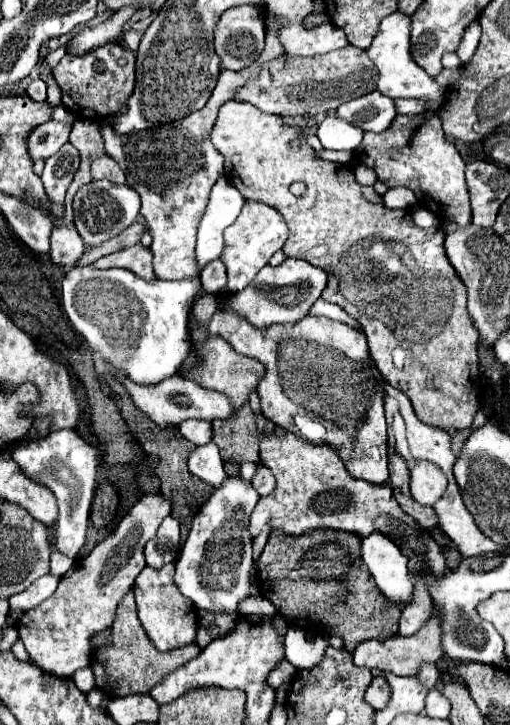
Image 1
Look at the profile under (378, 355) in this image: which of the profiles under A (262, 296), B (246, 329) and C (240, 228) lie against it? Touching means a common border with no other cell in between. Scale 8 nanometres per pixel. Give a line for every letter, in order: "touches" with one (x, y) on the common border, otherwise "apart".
A: touches (314, 266)
B: touches (372, 357)
C: touches (278, 212)

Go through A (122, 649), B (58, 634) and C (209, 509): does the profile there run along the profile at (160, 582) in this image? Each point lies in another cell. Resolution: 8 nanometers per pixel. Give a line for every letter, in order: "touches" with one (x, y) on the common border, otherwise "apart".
A: touches (146, 631)
B: touches (136, 577)
C: touches (179, 590)

